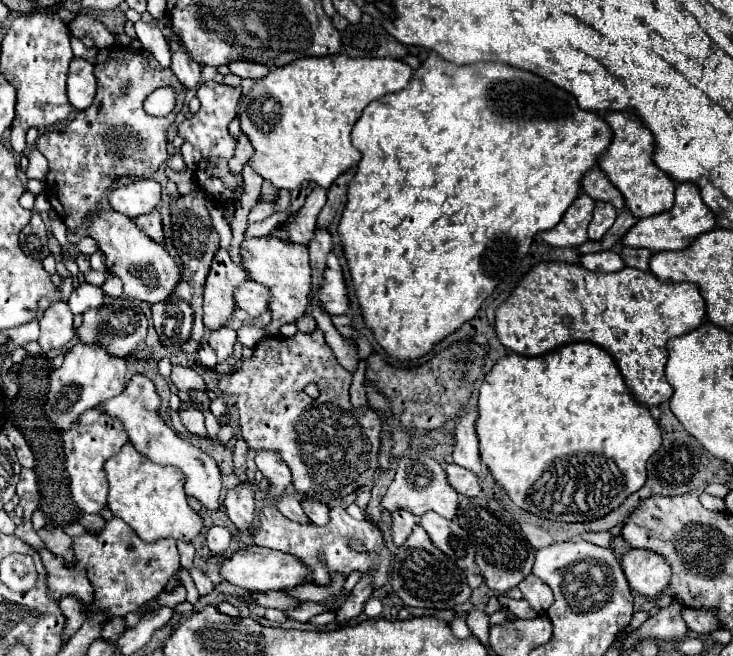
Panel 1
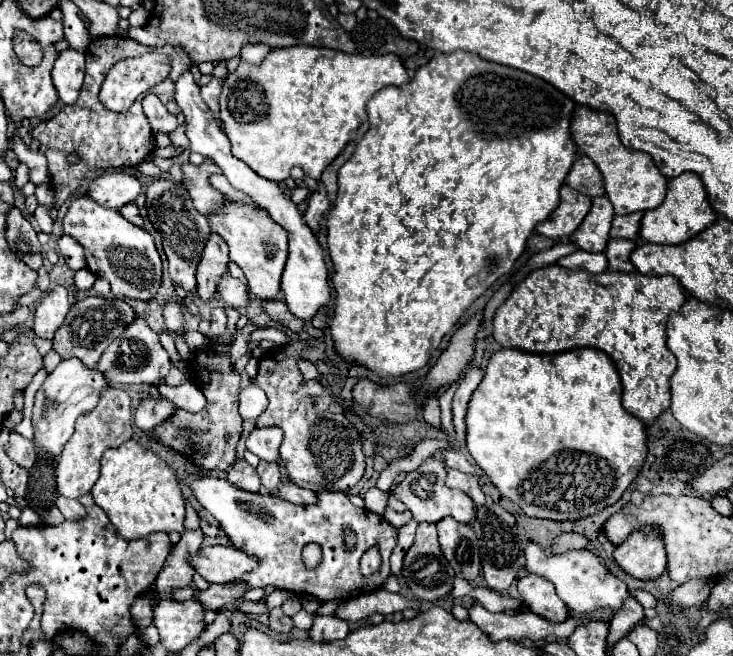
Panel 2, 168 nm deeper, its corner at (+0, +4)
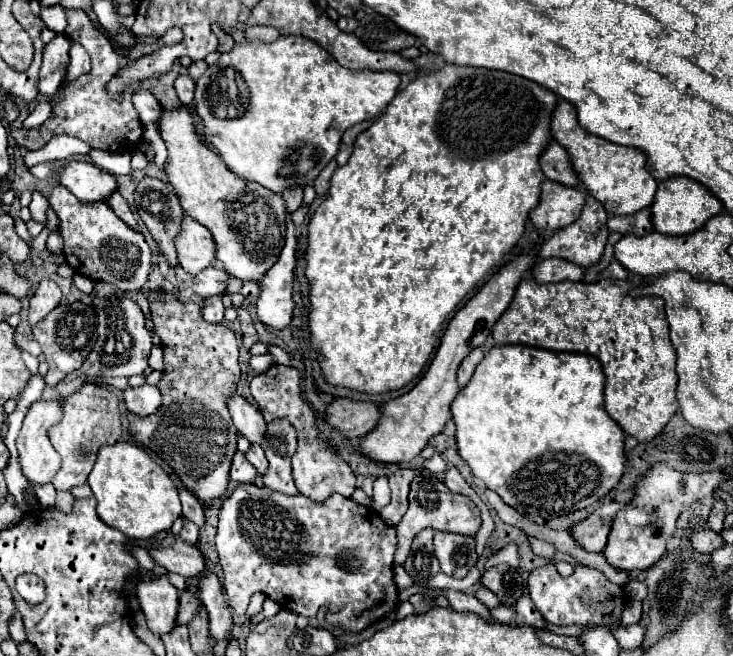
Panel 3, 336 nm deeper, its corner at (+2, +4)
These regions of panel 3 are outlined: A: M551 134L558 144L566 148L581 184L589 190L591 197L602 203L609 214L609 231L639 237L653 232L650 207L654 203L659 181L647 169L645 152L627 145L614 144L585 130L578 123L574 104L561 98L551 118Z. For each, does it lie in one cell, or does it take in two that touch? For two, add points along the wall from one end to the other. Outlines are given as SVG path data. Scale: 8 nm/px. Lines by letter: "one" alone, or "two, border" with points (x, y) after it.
A: two, border (649, 207), (644, 207), (629, 214), (609, 215)

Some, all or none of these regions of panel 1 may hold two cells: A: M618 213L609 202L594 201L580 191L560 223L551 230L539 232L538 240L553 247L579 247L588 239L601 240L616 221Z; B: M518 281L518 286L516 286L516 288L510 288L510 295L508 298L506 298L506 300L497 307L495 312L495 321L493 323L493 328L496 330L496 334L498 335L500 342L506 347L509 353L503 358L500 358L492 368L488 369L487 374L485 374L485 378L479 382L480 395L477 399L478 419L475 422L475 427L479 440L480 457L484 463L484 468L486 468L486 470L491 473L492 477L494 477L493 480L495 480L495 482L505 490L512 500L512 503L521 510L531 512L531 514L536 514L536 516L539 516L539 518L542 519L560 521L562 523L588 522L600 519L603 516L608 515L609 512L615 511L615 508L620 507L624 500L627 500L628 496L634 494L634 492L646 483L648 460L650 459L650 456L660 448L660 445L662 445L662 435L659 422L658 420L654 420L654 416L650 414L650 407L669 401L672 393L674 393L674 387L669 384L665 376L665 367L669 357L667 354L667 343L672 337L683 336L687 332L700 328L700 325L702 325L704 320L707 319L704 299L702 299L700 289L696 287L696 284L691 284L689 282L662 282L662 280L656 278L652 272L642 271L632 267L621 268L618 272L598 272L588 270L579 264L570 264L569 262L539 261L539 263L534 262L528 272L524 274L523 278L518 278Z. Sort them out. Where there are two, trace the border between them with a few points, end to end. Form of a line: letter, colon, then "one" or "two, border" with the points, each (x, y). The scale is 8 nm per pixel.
A: two, border (595, 201), (591, 220), (586, 230), (589, 238)
B: two, border (509, 352), (533, 356), (571, 341), (596, 343), (611, 357), (628, 390), (649, 407)

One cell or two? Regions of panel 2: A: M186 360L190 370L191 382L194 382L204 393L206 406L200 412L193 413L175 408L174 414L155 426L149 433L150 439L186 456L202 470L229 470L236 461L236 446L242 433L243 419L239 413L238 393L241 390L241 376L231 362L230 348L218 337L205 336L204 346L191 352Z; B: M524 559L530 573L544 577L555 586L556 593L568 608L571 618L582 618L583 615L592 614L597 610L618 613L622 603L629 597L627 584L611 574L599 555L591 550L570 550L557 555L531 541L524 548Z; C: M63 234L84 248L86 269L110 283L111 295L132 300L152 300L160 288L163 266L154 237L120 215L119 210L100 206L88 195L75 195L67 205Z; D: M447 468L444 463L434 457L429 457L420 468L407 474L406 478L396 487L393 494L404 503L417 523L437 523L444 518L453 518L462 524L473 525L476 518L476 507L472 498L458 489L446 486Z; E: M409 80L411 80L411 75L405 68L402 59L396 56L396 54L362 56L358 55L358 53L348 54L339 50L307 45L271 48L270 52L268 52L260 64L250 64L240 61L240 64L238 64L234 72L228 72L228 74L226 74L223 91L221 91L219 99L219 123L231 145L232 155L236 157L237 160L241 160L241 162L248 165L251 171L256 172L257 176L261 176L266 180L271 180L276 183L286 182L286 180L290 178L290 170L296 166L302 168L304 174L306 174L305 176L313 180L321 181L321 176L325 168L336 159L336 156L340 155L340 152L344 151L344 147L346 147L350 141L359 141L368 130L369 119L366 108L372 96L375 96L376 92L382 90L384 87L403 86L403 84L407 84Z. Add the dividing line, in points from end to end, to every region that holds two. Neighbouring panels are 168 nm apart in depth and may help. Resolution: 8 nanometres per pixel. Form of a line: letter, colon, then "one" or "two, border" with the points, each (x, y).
A: one
B: one
C: one
D: one
E: one

